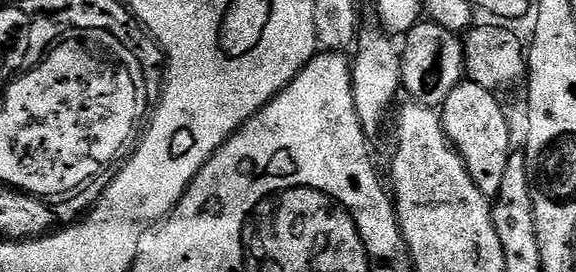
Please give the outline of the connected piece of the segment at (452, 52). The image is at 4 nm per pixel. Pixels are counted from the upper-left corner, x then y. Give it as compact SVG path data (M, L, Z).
M421 21L413 31L408 32L402 43L400 78L403 90L409 91L415 102L439 108L465 75L464 41L457 32L448 31L431 21Z

